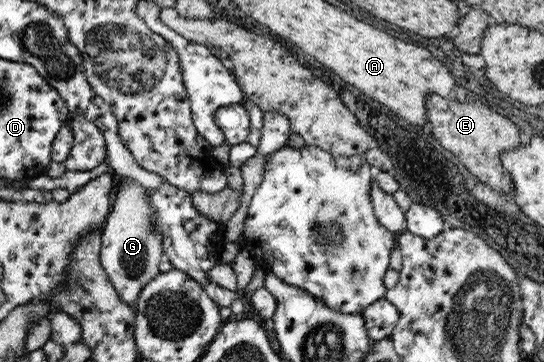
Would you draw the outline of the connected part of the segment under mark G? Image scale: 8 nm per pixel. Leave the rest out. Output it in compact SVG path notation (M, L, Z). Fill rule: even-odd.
M117 176L116 179L119 190L102 228L99 260L107 278L117 291L117 296L131 305L135 304L143 286L160 273L157 266L165 254L162 236L152 229L152 220L156 214L145 196L145 189L133 182L132 178Z

